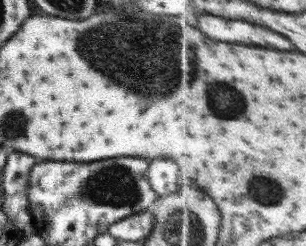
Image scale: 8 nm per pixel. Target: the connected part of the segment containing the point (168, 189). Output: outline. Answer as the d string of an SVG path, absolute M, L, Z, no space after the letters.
M154 159L148 163L148 181L150 187L157 196L174 193L178 191L178 187L182 187L182 183L192 183L192 179L182 179L178 177L178 169L176 163L172 163L170 159Z

